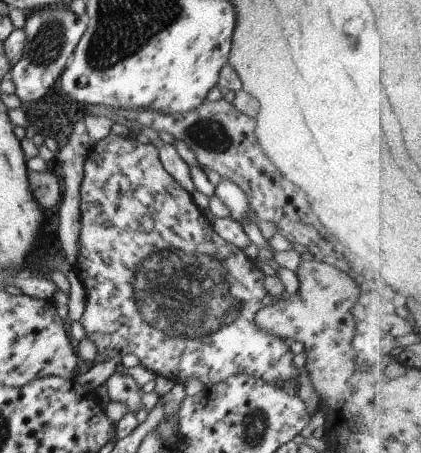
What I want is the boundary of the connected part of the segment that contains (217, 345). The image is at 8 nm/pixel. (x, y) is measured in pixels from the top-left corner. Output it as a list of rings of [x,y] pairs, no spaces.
[[[107,135],[106,137],[99,139],[93,145],[93,148],[89,151],[89,154],[86,156],[86,160],[83,163],[83,180],[80,184],[80,203],[79,203],[79,210],[80,210],[80,233],[79,233],[79,242],[80,242],[80,253],[77,257],[75,266],[75,274],[78,276],[80,282],[84,287],[85,292],[85,309],[78,320],[83,327],[85,337],[87,337],[96,348],[96,354],[99,356],[103,356],[104,359],[110,359],[112,356],[119,356],[124,354],[133,354],[135,355],[141,364],[146,369],[151,370],[154,372],[156,376],[164,376],[169,380],[172,380],[174,383],[182,383],[186,378],[195,377],[198,378],[205,387],[209,387],[214,385],[215,383],[221,382],[226,378],[229,378],[231,375],[238,375],[238,374],[246,374],[250,377],[255,377],[256,379],[261,379],[266,383],[271,383],[272,385],[280,386],[281,382],[285,380],[296,379],[299,370],[295,369],[295,366],[291,363],[291,359],[293,358],[293,354],[289,351],[288,342],[281,340],[280,338],[271,336],[266,332],[263,332],[259,327],[256,326],[254,320],[252,319],[256,311],[258,311],[261,307],[267,306],[269,303],[275,302],[283,296],[286,296],[285,293],[281,294],[279,297],[271,297],[263,290],[262,288],[262,278],[264,274],[257,268],[255,265],[255,261],[247,258],[243,251],[228,242],[225,242],[214,230],[212,227],[211,222],[208,220],[206,216],[206,212],[201,211],[195,203],[193,203],[193,199],[191,198],[190,193],[188,193],[164,168],[161,164],[161,161],[158,157],[158,149],[151,145],[151,143],[146,142],[145,144],[137,142],[136,139],[133,138],[121,138],[116,135]]]

